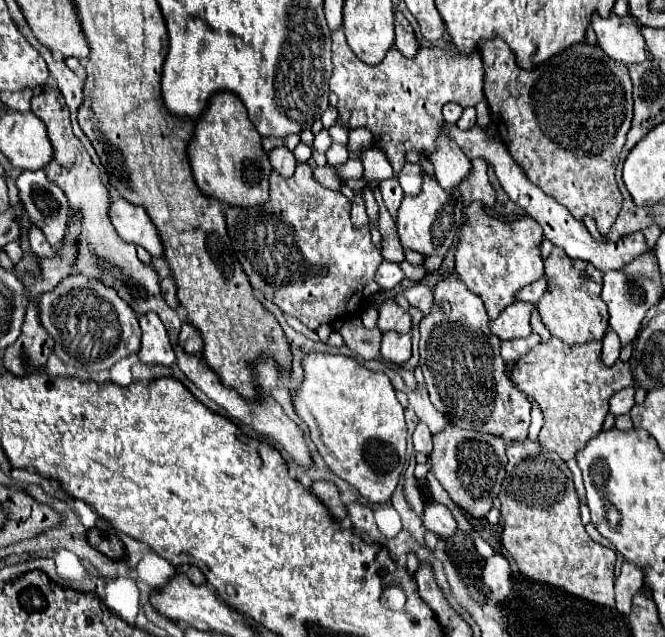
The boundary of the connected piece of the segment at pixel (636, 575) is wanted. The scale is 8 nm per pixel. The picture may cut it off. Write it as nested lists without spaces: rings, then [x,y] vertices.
[[[623,563],[621,573],[615,579],[615,603],[617,611],[629,615],[633,595],[643,587],[643,573],[633,563]]]

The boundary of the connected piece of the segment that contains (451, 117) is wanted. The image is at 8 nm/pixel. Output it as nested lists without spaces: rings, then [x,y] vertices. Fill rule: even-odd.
[[[447,103],[447,105],[443,107],[443,119],[445,119],[447,123],[457,123],[461,113],[463,113],[463,107],[461,107],[461,105],[455,105],[455,103]]]

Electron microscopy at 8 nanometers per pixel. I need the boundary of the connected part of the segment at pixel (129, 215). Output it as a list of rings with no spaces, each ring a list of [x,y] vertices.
[[[111,197],[107,215],[109,215],[113,227],[117,229],[119,237],[123,237],[127,243],[141,245],[151,255],[157,255],[157,257],[163,255],[163,245],[161,245],[159,233],[143,207],[131,205],[123,197]]]

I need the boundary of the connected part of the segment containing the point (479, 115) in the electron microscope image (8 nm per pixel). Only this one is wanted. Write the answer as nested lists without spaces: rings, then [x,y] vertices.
[[[484,99],[476,107],[476,124],[482,128],[487,127],[491,122],[491,113],[487,101]]]

